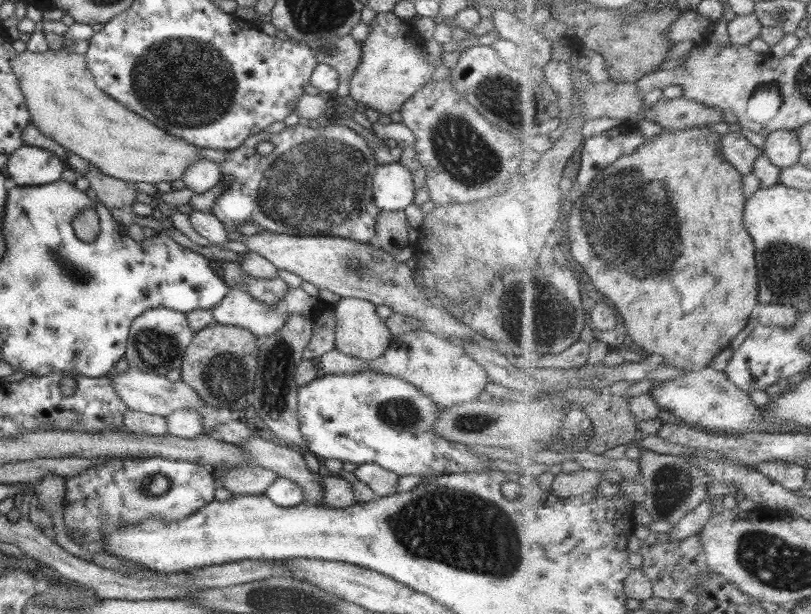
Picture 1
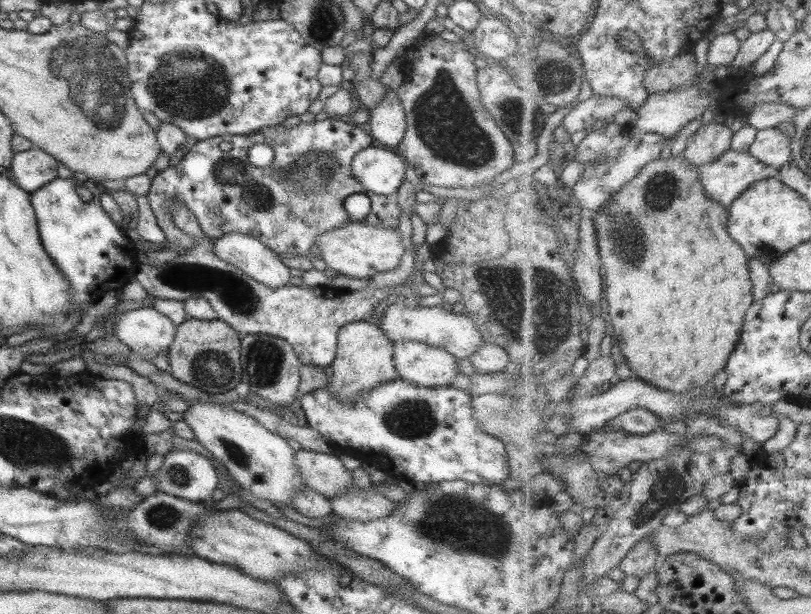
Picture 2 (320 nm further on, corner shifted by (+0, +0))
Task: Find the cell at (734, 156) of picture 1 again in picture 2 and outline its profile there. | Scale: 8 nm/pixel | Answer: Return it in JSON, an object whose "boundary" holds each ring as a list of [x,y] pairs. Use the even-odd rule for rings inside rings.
{"boundary":[[[724,123],[704,124],[695,133],[684,150],[684,158],[693,165],[702,165],[714,161],[727,149],[731,149],[734,132]]]}

